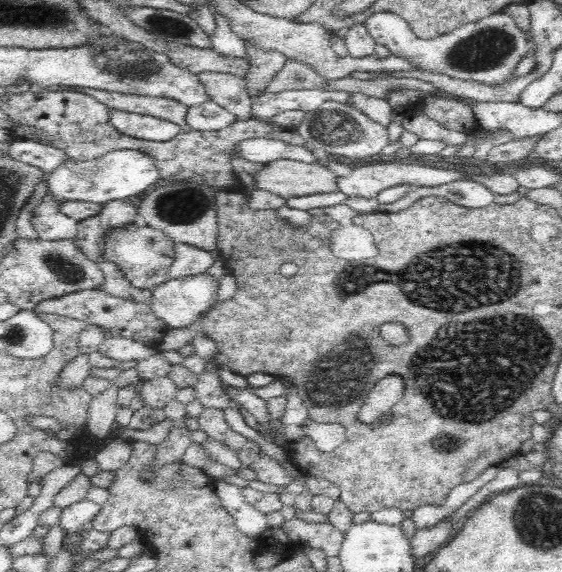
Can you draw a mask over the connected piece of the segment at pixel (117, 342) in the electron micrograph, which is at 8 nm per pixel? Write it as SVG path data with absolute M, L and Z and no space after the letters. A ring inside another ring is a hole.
M128 337L105 338L98 349L105 357L115 361L143 361L157 352L156 349L133 341Z

